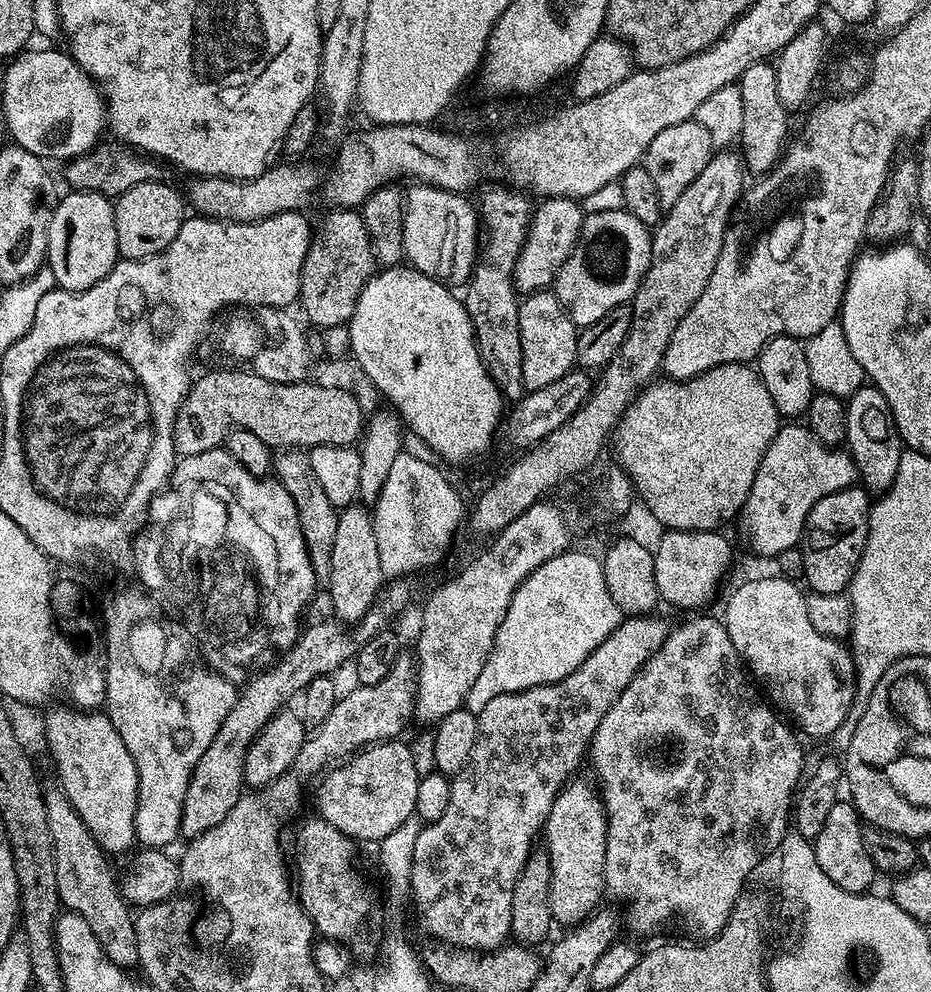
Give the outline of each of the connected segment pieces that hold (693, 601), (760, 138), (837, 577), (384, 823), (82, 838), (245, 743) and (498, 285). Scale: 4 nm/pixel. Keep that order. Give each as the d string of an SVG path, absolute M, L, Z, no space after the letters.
M713 530L710 532L677 532L665 531L664 537L654 544L652 557L654 558L654 582L658 586L658 594L661 601L666 605L673 604L676 608L700 608L708 604L716 596L728 567L732 564L732 548L728 540L723 536L723 531Z
M759 60L758 63L751 64L740 75L738 83L742 94L742 130L738 141L742 149L742 159L749 173L767 174L776 167L785 151L786 141L789 139L788 116L790 112L782 106L782 98L778 98L775 63Z
M863 487L843 488L826 498L818 498L806 518L799 550L804 567L803 583L818 594L841 594L852 582L868 537L870 496Z
M403 739L383 740L380 744L370 744L367 748L347 757L343 762L337 763L335 766L329 767L327 771L319 777L320 785L316 788L316 808L319 819L325 820L330 826L334 826L344 836L349 836L354 842L360 840L372 840L379 842L382 838L386 838L386 834L392 833L396 827L402 822L406 822L406 818L416 815L416 803L418 802L418 782L421 776L414 770L413 755L409 745Z
M59 790L44 792L44 805L46 806L46 822L50 826L50 838L54 850L54 870L58 870L58 894L60 903L65 909L78 914L86 921L86 926L94 930L94 938L102 946L102 950L119 968L132 970L139 965L138 958L138 934L136 933L136 922L133 909L127 900L120 894L117 873L112 873L109 857L100 849L98 842L90 834L90 830L82 822L82 818L70 806L70 802Z
M396 588L388 597L384 594L377 596L370 610L366 610L366 614L351 630L335 618L320 620L309 628L305 627L273 668L258 673L245 688L239 689L236 705L232 707L230 714L226 714L226 722L222 722L218 734L214 734L214 742L206 746L206 754L198 758L192 777L188 780L180 819L180 836L186 838L185 841L191 842L197 836L206 834L210 826L218 826L218 822L222 822L222 818L226 818L226 814L234 810L246 788L246 754L256 735L266 726L266 722L287 705L284 703L291 696L299 697L315 676L335 673L335 668L342 667L347 660L349 663L355 657L361 644L370 642L374 634L385 631L391 625L388 623L391 622L392 615L403 610L407 594L406 589Z
M511 186L503 187L488 188L480 196L478 220L482 225L482 251L472 277L463 285L462 303L472 323L476 349L490 378L505 401L515 402L523 398L526 389L522 382L522 344L518 338L520 300L512 275L520 251L524 249L534 204L527 200L529 197L523 191Z

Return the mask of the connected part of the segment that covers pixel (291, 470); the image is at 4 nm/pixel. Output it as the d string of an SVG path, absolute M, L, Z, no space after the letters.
M290 448L273 455L271 471L297 506L298 522L304 535L302 548L303 551L308 551L307 563L316 572L317 581L327 581L330 574L330 554L334 551L334 534L338 530L338 509L332 505L330 498L326 498L322 486L318 486L318 478L314 478L314 470L310 470L307 451Z

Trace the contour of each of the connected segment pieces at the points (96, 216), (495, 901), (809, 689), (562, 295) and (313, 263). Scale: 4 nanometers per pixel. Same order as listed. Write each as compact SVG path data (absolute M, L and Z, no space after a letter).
M75 190L61 195L52 209L48 227L46 266L54 274L56 288L65 292L84 292L102 282L118 263L118 230L114 226L116 209L113 201L97 192Z
M660 614L629 616L621 619L618 627L610 634L610 638L606 638L606 642L602 642L602 646L598 646L598 650L591 652L586 658L586 662L582 662L582 666L578 666L578 670L574 670L557 684L543 684L534 686L530 690L498 694L498 698L490 698L490 702L486 702L486 706L476 717L478 734L474 738L474 750L470 750L470 758L466 758L466 766L462 766L462 770L451 777L452 789L450 790L450 802L446 805L446 814L442 814L442 818L438 818L433 824L424 824L418 834L418 842L414 846L412 894L415 907L417 909L420 907L420 920L432 938L474 952L491 952L493 948L501 947L509 939L512 930L510 898L514 898L514 882L518 882L518 874L522 874L522 866L526 866L528 855L532 853L534 847L532 836L541 835L544 823L548 821L550 806L554 802L554 798L564 789L564 785L573 779L575 772L572 771L579 766L580 759L582 761L585 759L588 745L594 738L594 730L598 730L598 722L602 722L606 710L610 710L610 706L614 706L614 702L618 702L622 690L626 690L626 686L630 684L641 666L650 659L653 652L658 650L658 646L662 646L662 642L666 642L669 631L670 624L667 624Z
M779 574L771 575L764 576L761 580L746 581L729 598L728 609L722 615L722 623L728 629L730 642L734 642L734 650L738 650L747 671L755 677L758 684L760 679L759 687L766 696L768 691L767 699L781 713L788 712L787 719L801 733L804 731L808 736L831 737L832 732L838 730L842 718L846 718L852 699L856 696L856 667L852 661L852 653L847 647L843 648L840 640L818 634L818 630L814 630L810 623L810 614L806 614L805 593L800 592L799 583L786 580Z
M623 207L589 211L580 228L580 237L554 281L556 297L578 326L598 322L614 306L628 304L635 296L652 261L652 232Z
M333 209L318 228L304 259L300 276L299 305L315 327L341 327L352 319L354 306L366 281L376 272L373 248L369 245L364 220L353 209Z

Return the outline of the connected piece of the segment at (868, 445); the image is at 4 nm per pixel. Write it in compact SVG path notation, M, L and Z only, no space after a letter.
M863 386L848 397L846 407L848 409L846 448L856 463L859 483L869 493L883 494L894 482L894 474L898 474L898 462L902 451L902 441L896 424L888 413L886 398L882 398L882 394L875 386Z

